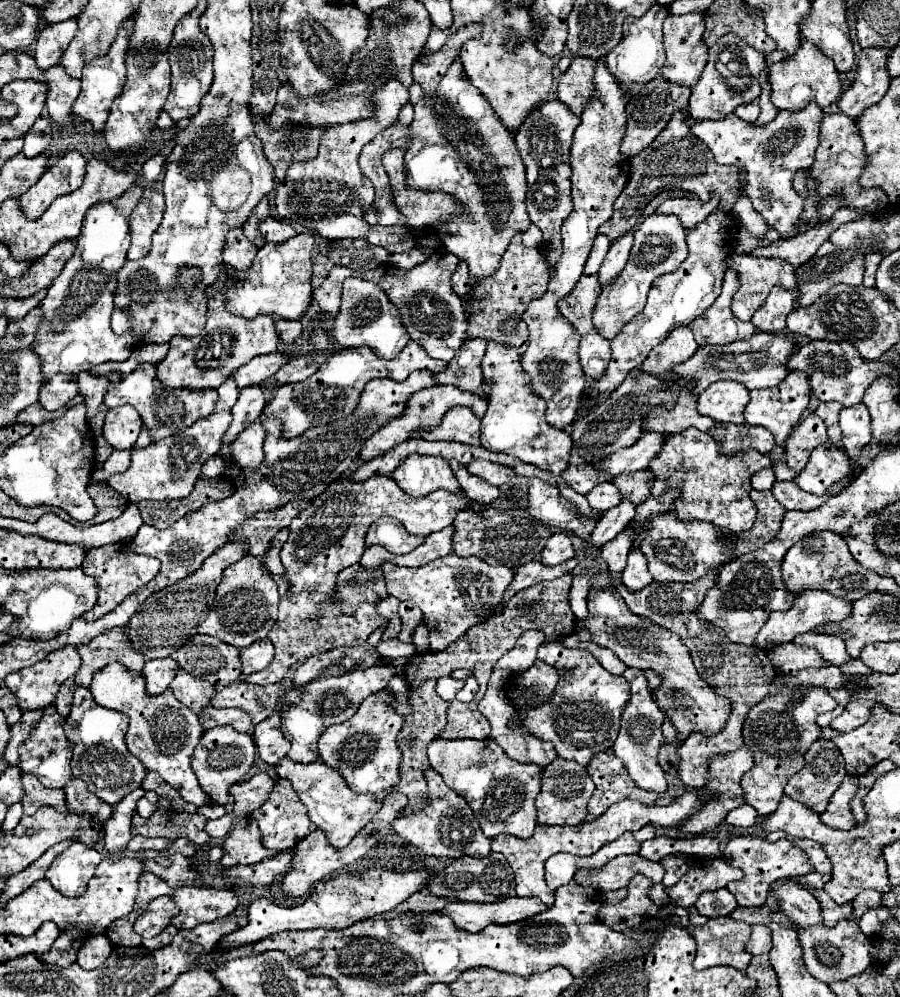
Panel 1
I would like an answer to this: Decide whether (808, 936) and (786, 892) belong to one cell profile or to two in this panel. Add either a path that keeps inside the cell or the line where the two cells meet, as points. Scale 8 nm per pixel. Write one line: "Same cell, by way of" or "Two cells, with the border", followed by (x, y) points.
Two cells, with the border (780, 911), (785, 914), (785, 917), (792, 919), (802, 928), (823, 923)

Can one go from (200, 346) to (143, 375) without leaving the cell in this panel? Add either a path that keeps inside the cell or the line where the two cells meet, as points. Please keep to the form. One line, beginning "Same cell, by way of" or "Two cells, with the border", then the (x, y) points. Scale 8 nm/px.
Two cells, with the border (156, 365), (157, 377), (166, 386), (192, 390), (217, 389)

